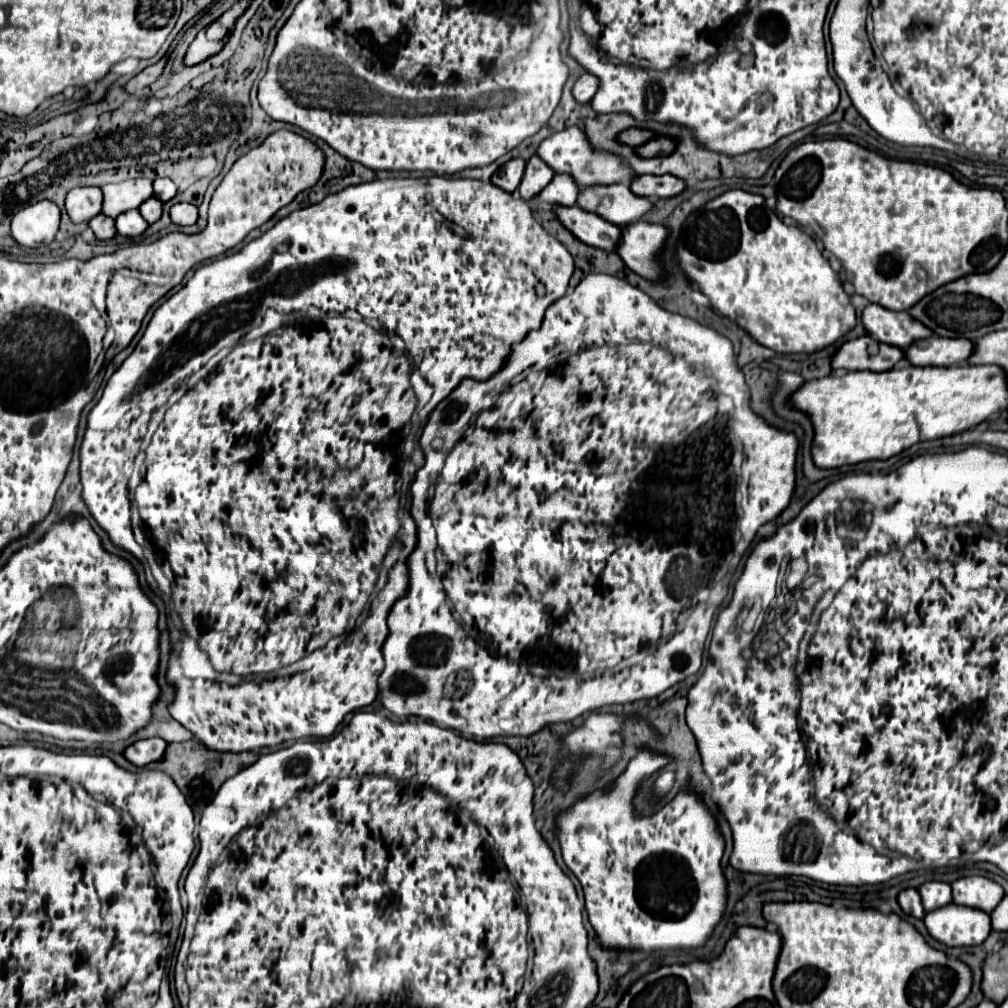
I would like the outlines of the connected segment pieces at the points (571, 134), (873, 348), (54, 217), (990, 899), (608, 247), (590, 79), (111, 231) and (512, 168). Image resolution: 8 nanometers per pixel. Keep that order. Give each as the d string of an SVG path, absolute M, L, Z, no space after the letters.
M567 127L565 131L557 131L551 137L547 137L539 149L537 155L555 171L555 173L567 173L575 179L579 191L587 189L587 187L595 187L595 185L613 185L613 183L631 183L637 173L633 171L633 167L629 163L625 163L621 159L621 155L605 151L605 149L597 149L591 145L591 141L587 139L585 131L581 131L579 127Z
M863 335L841 345L831 365L833 369L847 369L847 371L861 371L861 369L889 371L903 359L905 359L903 349L875 341L869 335Z
M41 200L17 211L11 219L11 237L23 247L49 245L59 229L59 207L53 201Z
M971 875L971 877L961 877L953 881L953 903L957 905L967 905L967 907L977 907L987 913L997 907L1001 897L1005 895L1003 887L987 877L981 875Z
M575 205L555 207L555 213L569 227L569 231L579 235L583 243L603 251L617 251L621 241L621 227Z
M585 73L585 75L581 75L579 81L575 83L575 87L573 87L573 97L575 97L577 101L585 103L585 101L591 101L591 99L593 99L593 95L597 93L597 89L599 89L599 79L595 79L595 75L591 75L591 73Z
M95 215L91 221L89 221L89 227L93 229L93 233L95 233L95 237L97 239L111 239L117 231L115 231L115 221L111 219L111 217L107 217L107 215Z
M511 159L495 171L495 175L491 177L491 183L501 187L507 193L513 193L521 183L523 171L525 171L525 161L523 159Z

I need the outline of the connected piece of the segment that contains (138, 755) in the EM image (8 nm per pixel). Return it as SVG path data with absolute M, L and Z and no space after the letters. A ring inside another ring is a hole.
M153 737L153 739L143 739L143 741L137 741L137 743L129 745L123 755L133 765L145 767L149 763L159 761L165 755L165 749L167 749L167 743L163 739L159 739L159 737Z

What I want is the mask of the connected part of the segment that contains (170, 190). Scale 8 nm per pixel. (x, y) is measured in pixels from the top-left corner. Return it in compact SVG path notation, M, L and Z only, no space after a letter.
M155 179L153 181L153 191L155 191L155 197L165 203L165 201L175 197L177 187L175 187L175 183L171 179Z

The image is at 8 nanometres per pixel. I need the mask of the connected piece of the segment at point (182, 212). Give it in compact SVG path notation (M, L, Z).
M177 203L169 211L171 223L175 225L195 225L197 221L197 207L191 203Z

